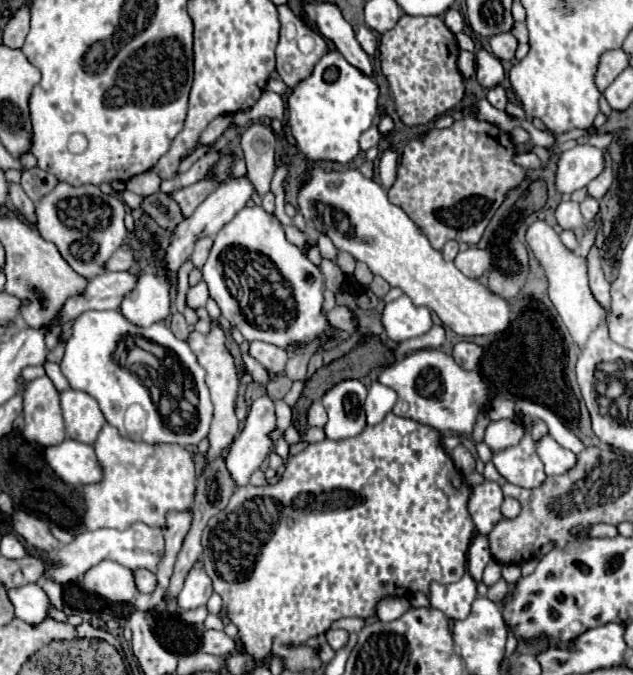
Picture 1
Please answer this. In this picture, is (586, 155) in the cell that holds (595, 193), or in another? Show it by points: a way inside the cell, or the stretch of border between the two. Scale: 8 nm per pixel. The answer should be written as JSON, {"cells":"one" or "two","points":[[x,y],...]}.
{"cells":"two","points":[[587,188],[587,186],[594,179],[596,179],[596,177],[598,177],[598,175],[601,175],[605,171],[605,152]]}

